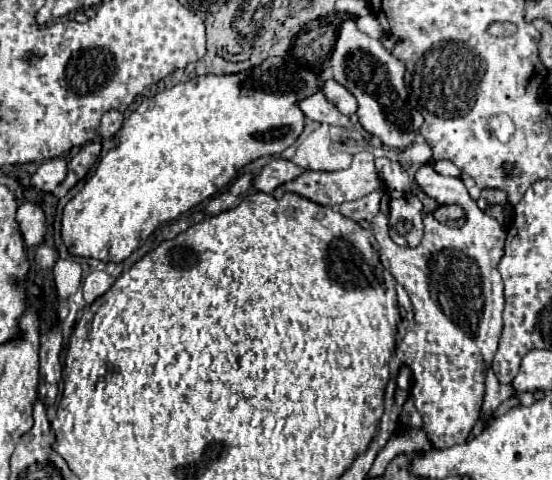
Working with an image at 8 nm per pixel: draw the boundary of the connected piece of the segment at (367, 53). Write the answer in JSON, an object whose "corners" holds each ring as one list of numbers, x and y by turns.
{"corners":[[346,19,340,25,340,35,336,39,330,69,334,79,344,85,358,101,358,121,360,125,376,135,384,145,394,149,404,149,412,145,418,129,422,125,422,115,412,111,408,105,408,93,404,87,404,63,396,59,378,39,364,35,354,19]]}

